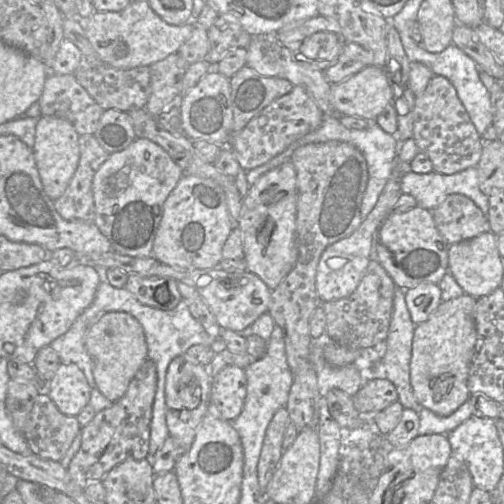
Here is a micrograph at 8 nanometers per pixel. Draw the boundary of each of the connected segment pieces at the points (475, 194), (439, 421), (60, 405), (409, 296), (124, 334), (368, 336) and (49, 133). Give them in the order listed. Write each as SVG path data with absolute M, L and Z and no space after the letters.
M476 167L450 175L409 171L400 175L400 184L402 193L415 197L418 205L425 209L434 209L450 194L463 194L470 198L486 217L488 215L489 197L479 187Z
M468 400L449 416L436 415L426 408L416 412L420 420L417 437L438 434L447 435L473 416L472 405Z
M61 363L53 378L46 381L39 376L40 394L47 395L58 410L76 417L88 405L92 388L84 373L75 364Z
M421 283L405 289L405 301L413 323L418 325L425 322L442 302L441 290L438 284Z
M108 312L100 317L88 330L85 347L92 358L96 387L112 403L125 394L136 372L148 360L143 328L132 315L125 312Z
M371 260L359 285L348 297L323 303L326 335L329 339L354 349L384 345L389 333L395 284L376 260Z
M40 116L37 120L32 151L43 189L52 201L64 193L77 169L80 158L79 137L74 126L63 118Z

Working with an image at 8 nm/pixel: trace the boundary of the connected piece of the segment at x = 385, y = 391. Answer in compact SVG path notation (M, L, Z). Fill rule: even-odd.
M371 379L362 383L352 396L355 409L359 413L376 413L398 400L396 387L386 379Z

